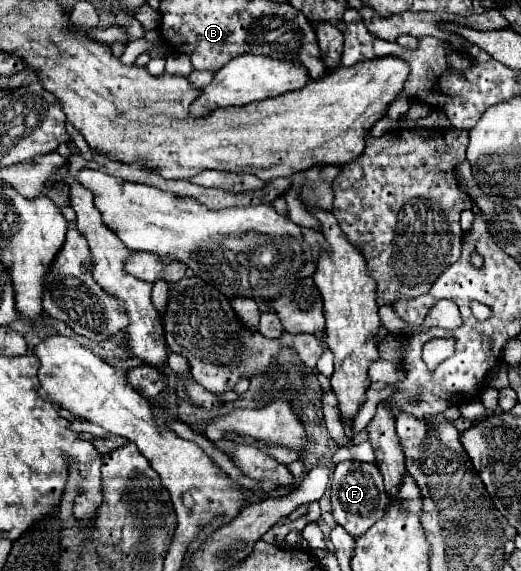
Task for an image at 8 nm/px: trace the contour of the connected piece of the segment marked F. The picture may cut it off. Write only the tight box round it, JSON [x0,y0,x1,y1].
[331,463,389,537]

